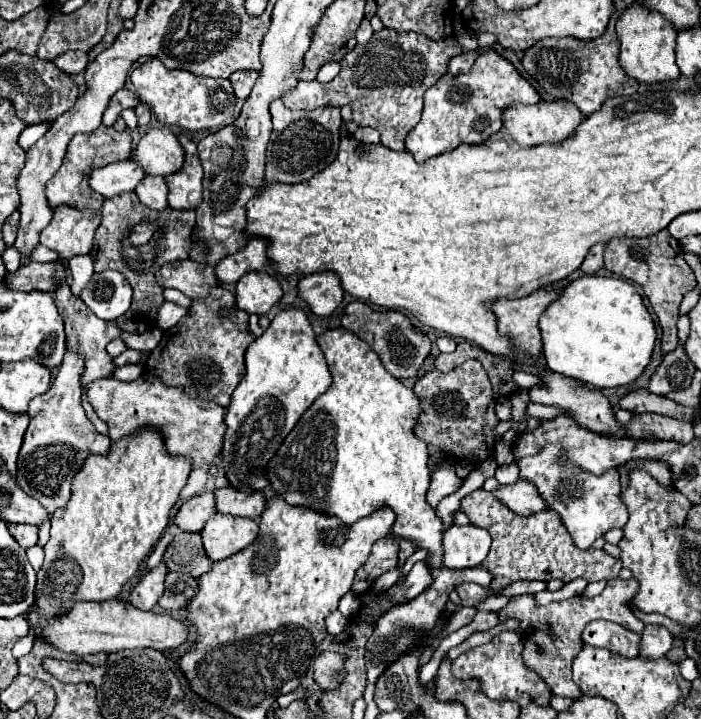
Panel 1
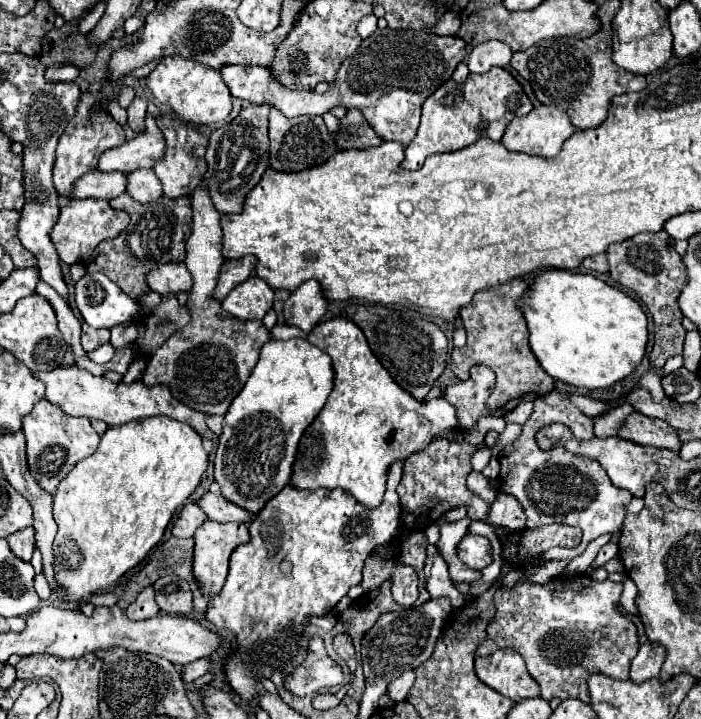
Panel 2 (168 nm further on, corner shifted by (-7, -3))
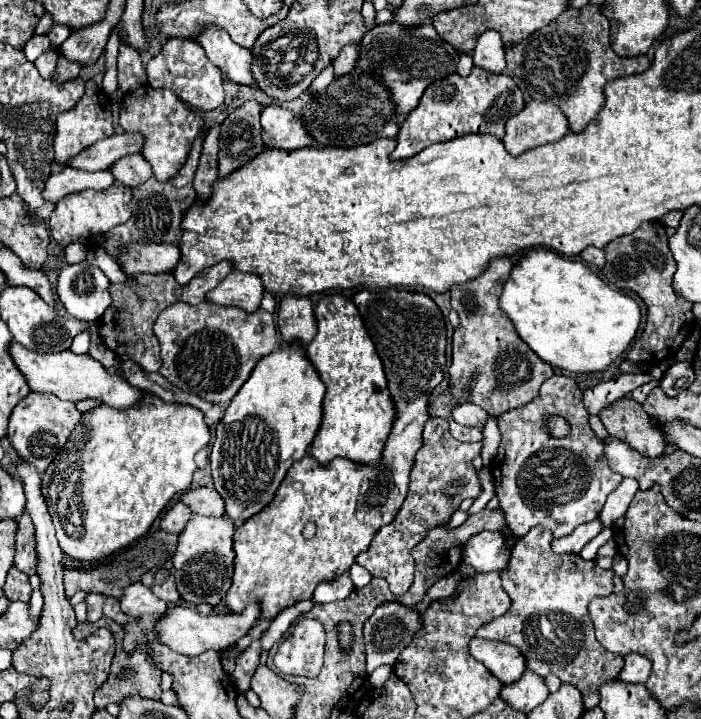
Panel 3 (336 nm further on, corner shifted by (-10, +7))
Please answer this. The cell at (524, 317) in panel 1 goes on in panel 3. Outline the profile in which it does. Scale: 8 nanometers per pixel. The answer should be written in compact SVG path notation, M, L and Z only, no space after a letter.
M496 258L486 270L484 276L466 282L464 286L452 286L452 308L460 316L460 328L456 328L452 338L452 366L450 372L450 392L458 402L464 402L462 390L472 382L474 374L476 380L472 384L472 398L470 402L482 406L488 414L504 414L512 408L520 408L532 398L536 398L540 384L554 376L550 364L538 358L526 342L520 340L514 324L510 318L504 316L500 310L500 294L504 282L512 272L510 258Z

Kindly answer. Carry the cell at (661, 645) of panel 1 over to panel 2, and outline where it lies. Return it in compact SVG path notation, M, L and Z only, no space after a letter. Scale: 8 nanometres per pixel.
M641 644L637 656L631 660L631 674L629 674L629 680L631 682L645 682L645 680L651 680L651 678L657 678L659 676L659 670L661 670L661 664L665 660L665 648L657 644Z

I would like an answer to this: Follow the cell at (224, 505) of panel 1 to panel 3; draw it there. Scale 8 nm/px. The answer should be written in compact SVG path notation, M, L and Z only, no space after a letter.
M194 488L182 496L182 502L188 504L194 514L202 516L224 516L224 500L214 488Z

